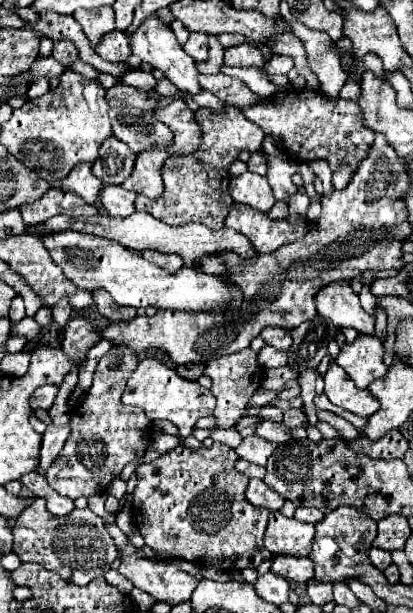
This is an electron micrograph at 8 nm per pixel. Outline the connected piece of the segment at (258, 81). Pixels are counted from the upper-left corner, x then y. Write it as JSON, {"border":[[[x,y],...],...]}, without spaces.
{"border":[[[223,65],[221,72],[240,79],[253,93],[257,93],[257,95],[261,95],[261,97],[271,97],[271,95],[275,93],[275,89],[277,89],[269,79],[265,79],[263,73],[255,71],[254,67],[242,68]]]}

